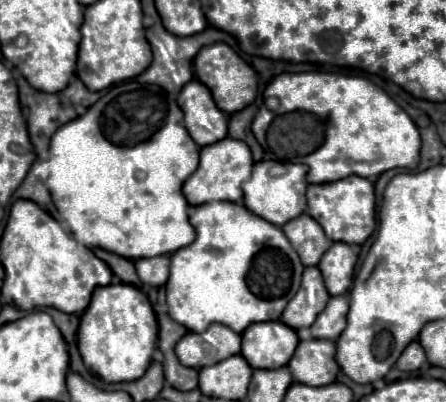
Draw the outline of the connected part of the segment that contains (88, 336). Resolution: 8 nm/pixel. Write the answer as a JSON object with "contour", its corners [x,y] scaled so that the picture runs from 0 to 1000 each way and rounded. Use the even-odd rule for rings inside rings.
{"contour":[[[294,706],[222,711],[182,786],[173,856],[191,910],[235,950],[294,950],[325,930],[352,856],[352,791],[334,741]]]}

